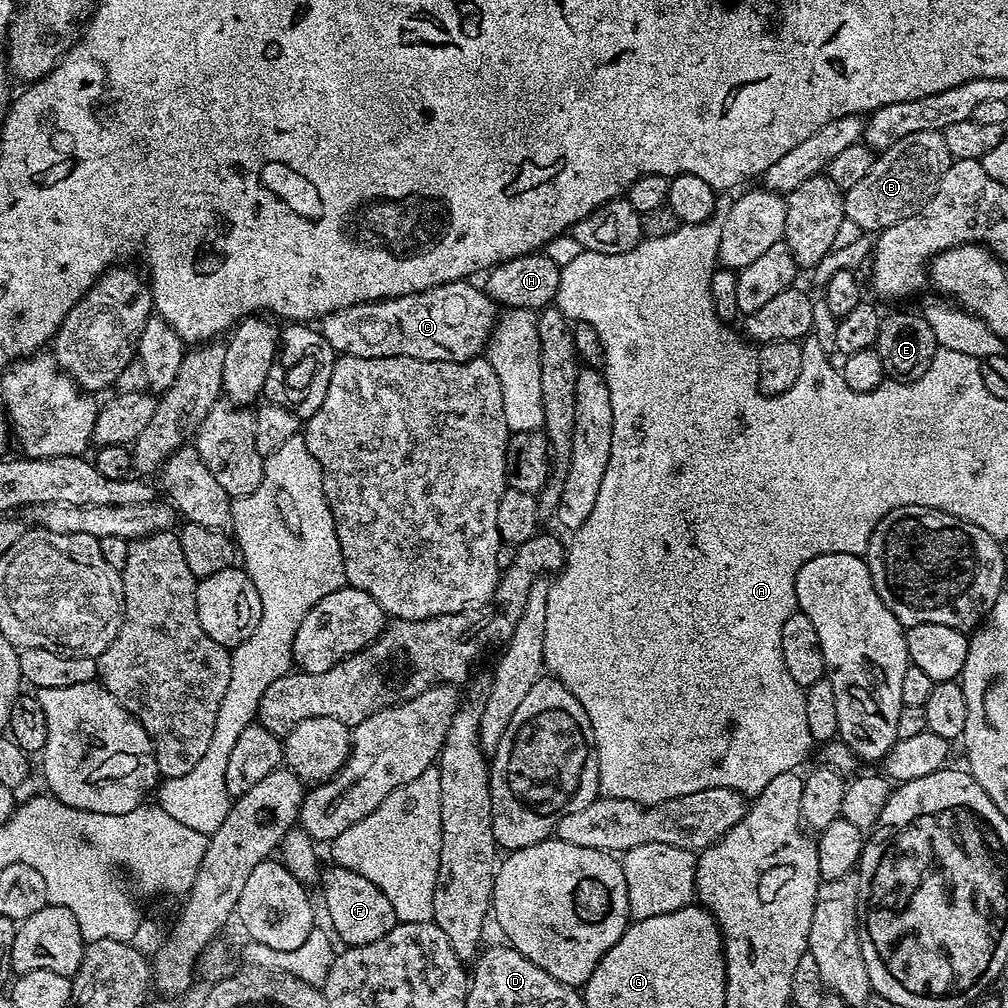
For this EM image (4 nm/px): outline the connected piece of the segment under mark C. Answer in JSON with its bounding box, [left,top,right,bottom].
[318,280,498,362]

